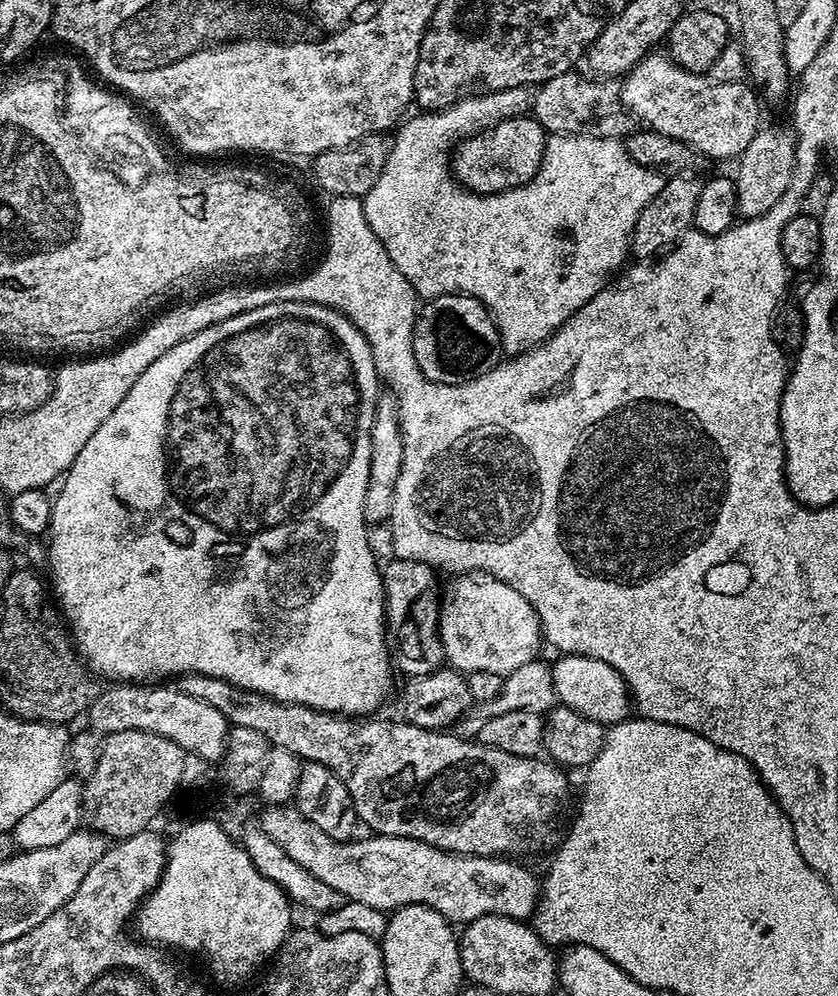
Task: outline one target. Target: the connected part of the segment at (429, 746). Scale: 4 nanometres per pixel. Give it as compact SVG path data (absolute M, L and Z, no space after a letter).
M199 670L185 672L183 676L179 677L178 687L182 694L190 694L190 698L198 698L198 702L206 702L206 706L214 706L214 710L218 710L218 714L222 714L222 718L226 718L231 727L258 730L258 734L265 736L271 747L285 748L293 752L295 756L300 757L301 761L308 762L308 760L313 760L313 765L330 769L346 786L356 811L357 821L363 827L365 824L368 830L373 833L382 836L408 837L411 840L424 841L428 845L433 845L435 848L440 848L446 852L456 852L470 856L494 856L497 858L524 858L520 856L526 855L528 851L540 852L543 848L550 847L552 843L552 847L557 843L556 820L563 818L564 807L568 804L568 780L564 777L565 769L549 762L547 759L509 755L507 761L496 762L492 758L492 747L474 740L470 742L446 734L447 732L436 732L433 734L421 734L416 730L400 732L398 725L379 724L378 721L372 720L373 718L349 718L343 714L317 712L315 708L307 708L301 704L281 704L270 699L269 696L263 696L254 690L239 688L237 684L231 684L222 678L216 678L208 672L206 674L199 672Z

